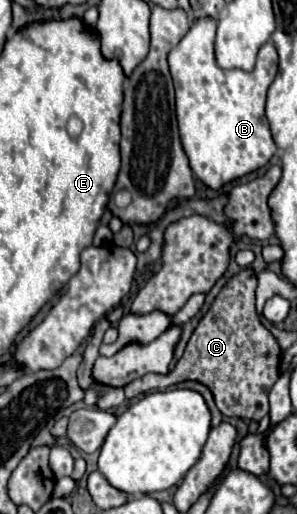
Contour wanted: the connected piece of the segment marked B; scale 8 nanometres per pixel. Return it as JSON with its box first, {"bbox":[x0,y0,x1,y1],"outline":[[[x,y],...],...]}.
{"bbox":[168,19,278,191],"outline":[[[214,19],[194,21],[194,25],[182,37],[182,41],[168,53],[168,65],[176,89],[176,119],[178,119],[182,147],[186,151],[186,157],[190,159],[190,167],[194,175],[206,187],[218,191],[222,185],[264,167],[276,153],[276,143],[270,137],[268,121],[264,115],[264,103],[266,103],[266,91],[274,81],[278,69],[278,53],[272,43],[266,43],[264,47],[260,47],[258,61],[252,73],[246,73],[242,69],[224,71],[214,61],[214,35],[216,35]]]}

